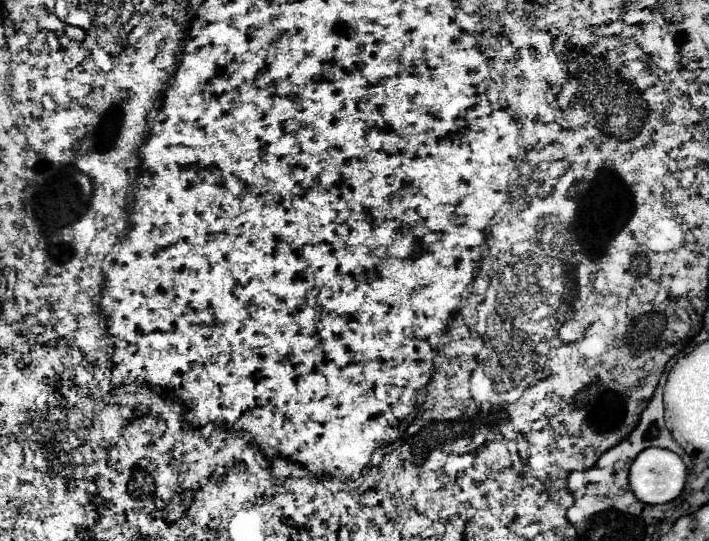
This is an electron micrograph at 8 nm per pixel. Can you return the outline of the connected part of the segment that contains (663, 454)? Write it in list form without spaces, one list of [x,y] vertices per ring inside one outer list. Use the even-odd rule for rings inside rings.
[[[648,447],[634,459],[628,483],[638,501],[648,505],[668,503],[684,489],[686,465],[668,449]]]

